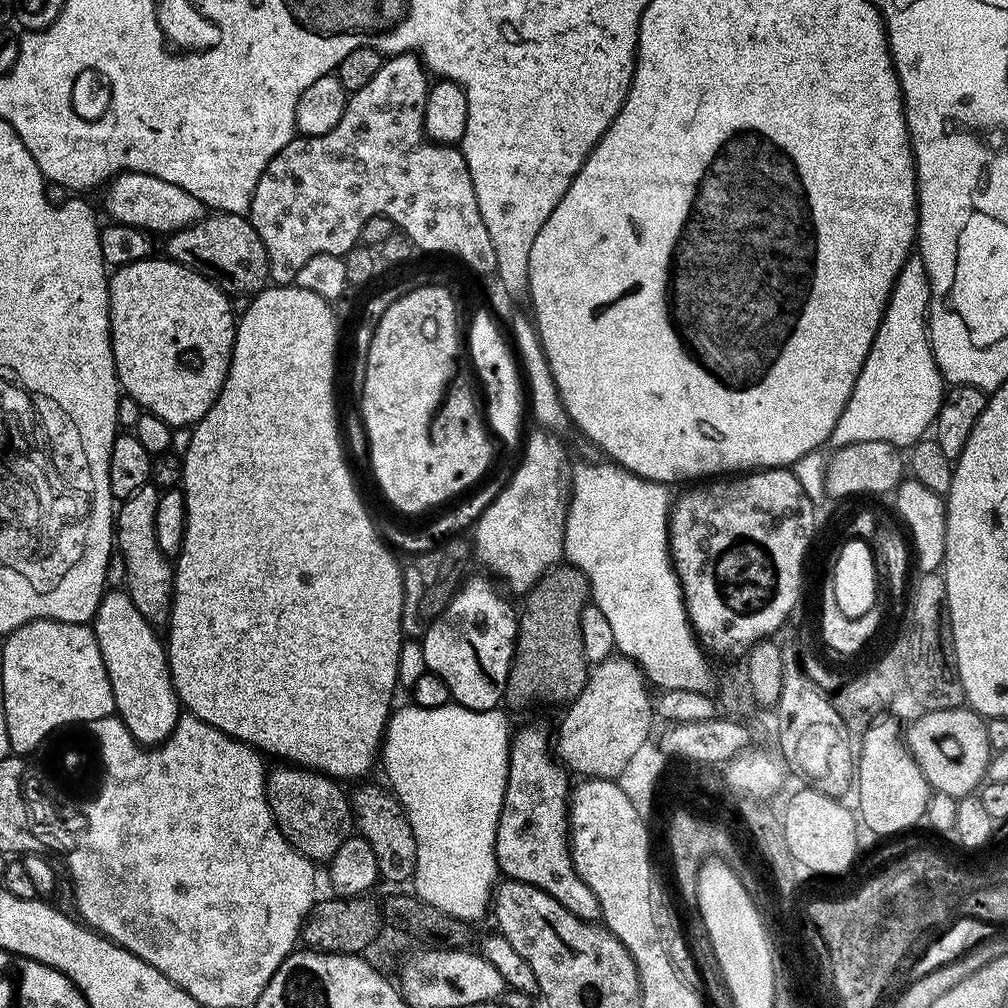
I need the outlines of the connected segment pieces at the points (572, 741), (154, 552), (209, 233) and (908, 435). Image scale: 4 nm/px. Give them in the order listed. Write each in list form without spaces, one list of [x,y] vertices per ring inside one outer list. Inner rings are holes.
[[[612,654],[595,663],[582,692],[569,703],[569,710],[554,734],[557,757],[571,772],[589,779],[617,779],[642,744],[650,740],[654,714],[648,682],[637,662]]]
[[[149,482],[143,484],[130,498],[126,498],[114,512],[114,544],[126,562],[124,590],[135,608],[153,626],[167,625],[172,609],[173,565],[169,557],[162,554],[154,534],[155,513],[161,489]]]
[[[205,214],[198,222],[171,233],[167,240],[167,259],[202,274],[232,296],[255,294],[269,283],[266,246],[262,246],[262,238],[258,238],[258,230],[254,230],[247,215]]]
[[[919,254],[909,255],[894,282],[888,305],[884,308],[884,317],[880,319],[876,337],[866,354],[866,362],[854,382],[854,390],[834,426],[830,437],[833,445],[879,441],[892,443],[904,450],[916,444],[935,425],[936,415],[944,401],[946,381],[936,365],[928,334],[928,306],[931,302],[932,287],[924,260]]]

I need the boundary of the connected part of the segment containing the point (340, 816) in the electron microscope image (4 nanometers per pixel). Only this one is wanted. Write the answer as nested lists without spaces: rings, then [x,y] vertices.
[[[280,762],[275,765],[277,768],[269,767],[265,777],[265,792],[267,804],[271,808],[271,814],[275,819],[283,837],[303,856],[313,862],[331,861],[334,853],[345,838],[351,835],[354,828],[353,808],[349,795],[344,794],[343,788],[337,781],[324,773],[313,772],[310,768],[301,768],[287,762]]]

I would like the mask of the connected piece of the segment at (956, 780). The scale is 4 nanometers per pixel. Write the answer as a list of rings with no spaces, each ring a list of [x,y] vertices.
[[[968,706],[950,710],[924,710],[919,714],[921,716],[906,728],[906,743],[929,789],[955,798],[973,795],[985,783],[988,764],[994,755],[988,741],[985,717]]]

